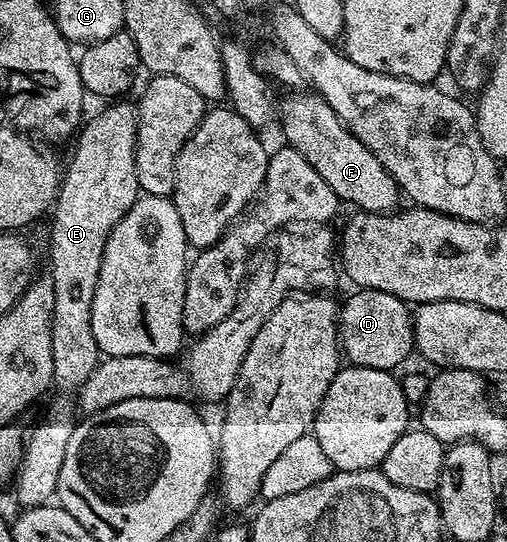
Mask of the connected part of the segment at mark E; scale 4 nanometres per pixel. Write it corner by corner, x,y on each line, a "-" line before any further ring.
112,101
101,115
85,122
75,136
76,148
72,160
63,168
60,189
56,201
50,208
52,232
48,235
48,259
52,262
50,278
54,285
54,313
50,333
50,353
54,357
52,382
64,391
79,392
80,386
94,373
100,364
102,352
98,341
94,341
94,329
90,329
90,305
94,299
94,285
98,281
98,269
102,263
102,249
106,247
106,237
126,215
130,205
140,198
136,172
136,108
130,102

